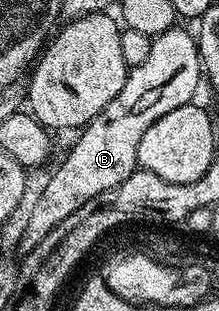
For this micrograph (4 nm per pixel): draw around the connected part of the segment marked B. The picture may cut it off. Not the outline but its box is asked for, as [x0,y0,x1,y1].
[20,26,203,252]

